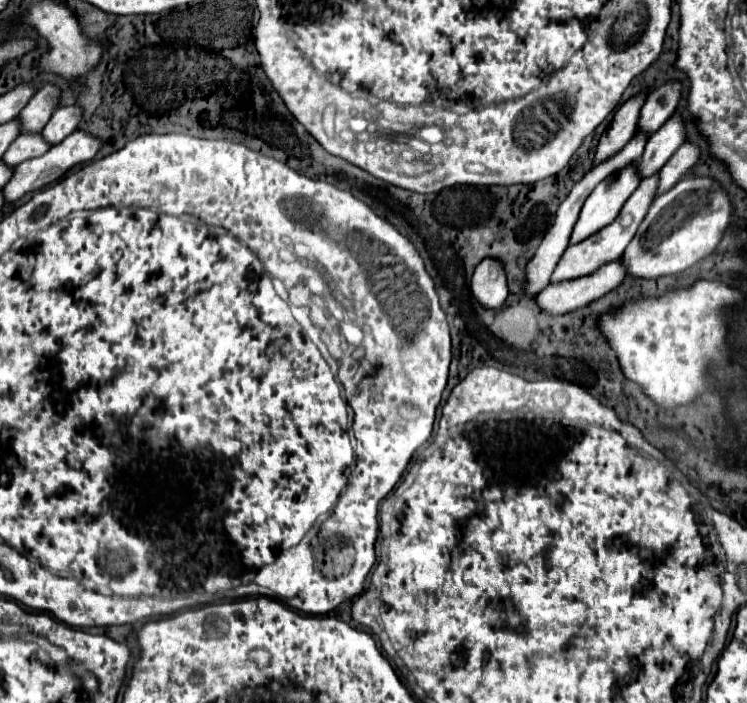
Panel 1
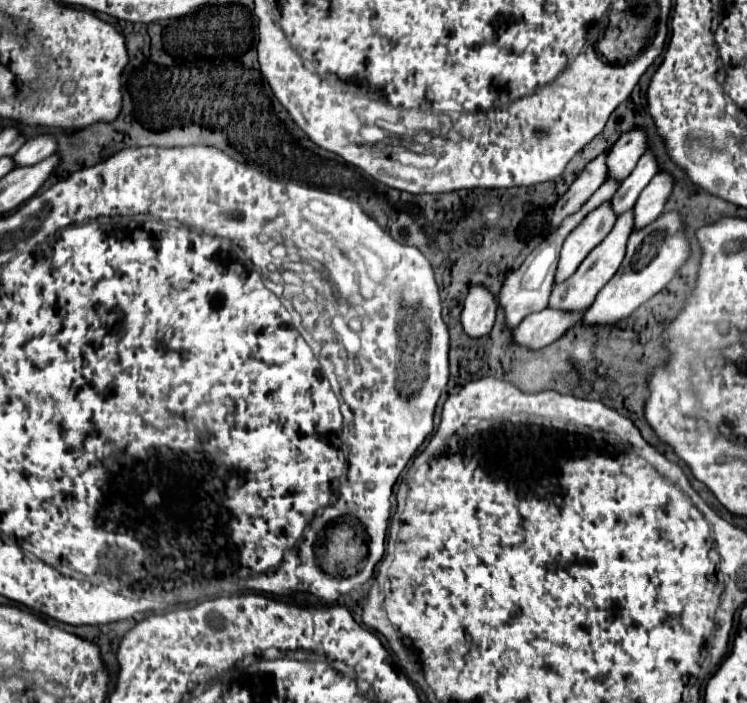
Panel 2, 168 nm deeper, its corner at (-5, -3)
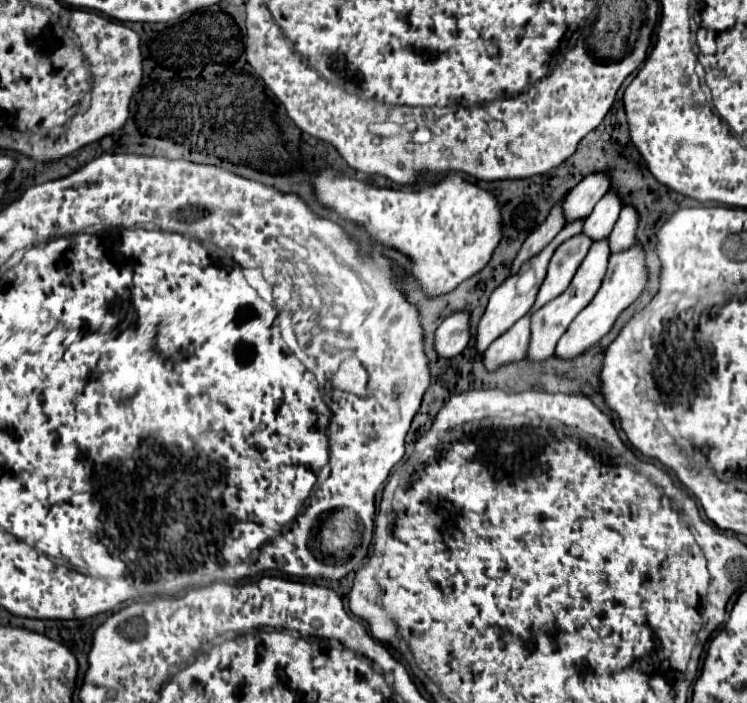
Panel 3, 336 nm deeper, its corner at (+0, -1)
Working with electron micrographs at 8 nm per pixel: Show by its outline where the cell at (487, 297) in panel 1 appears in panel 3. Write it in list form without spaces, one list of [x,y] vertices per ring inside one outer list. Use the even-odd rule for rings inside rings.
[[[453,313],[435,331],[435,353],[439,359],[459,355],[469,343],[469,313]]]

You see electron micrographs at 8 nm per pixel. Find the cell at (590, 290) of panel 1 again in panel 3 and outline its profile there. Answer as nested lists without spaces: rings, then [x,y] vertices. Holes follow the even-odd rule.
[[[529,315],[521,317],[507,333],[497,337],[483,353],[483,365],[487,371],[497,371],[503,365],[517,363],[525,357],[529,345]]]

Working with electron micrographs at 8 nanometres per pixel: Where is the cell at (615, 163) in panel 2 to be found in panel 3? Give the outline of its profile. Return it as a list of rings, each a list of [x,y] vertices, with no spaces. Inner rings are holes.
[[[603,173],[587,175],[577,187],[573,187],[567,193],[567,197],[561,203],[565,223],[585,219],[593,211],[595,203],[607,193],[607,189],[609,189],[609,179]]]

